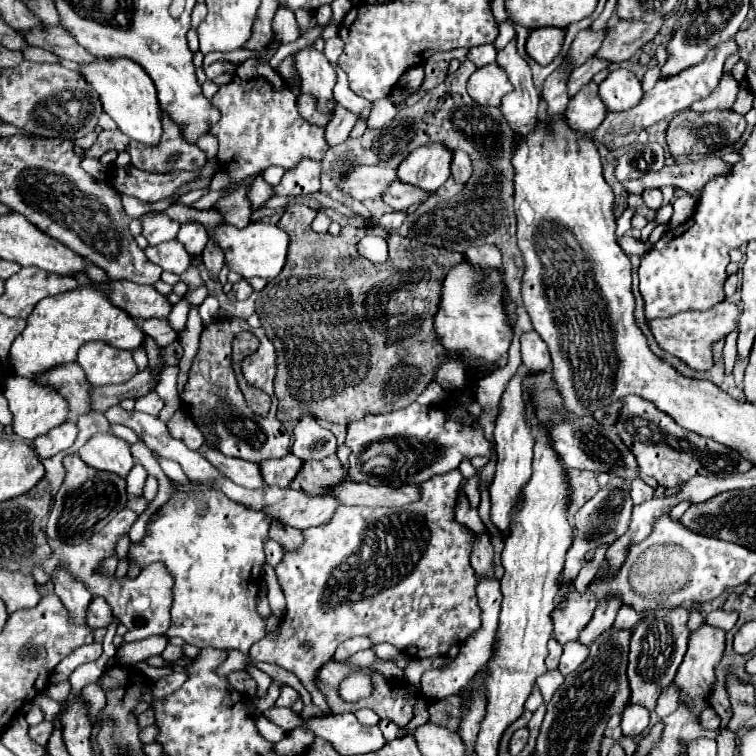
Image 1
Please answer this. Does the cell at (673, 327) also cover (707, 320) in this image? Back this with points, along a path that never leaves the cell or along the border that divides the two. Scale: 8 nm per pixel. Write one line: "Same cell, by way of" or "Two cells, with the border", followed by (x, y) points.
Same cell, by way of (689, 325)

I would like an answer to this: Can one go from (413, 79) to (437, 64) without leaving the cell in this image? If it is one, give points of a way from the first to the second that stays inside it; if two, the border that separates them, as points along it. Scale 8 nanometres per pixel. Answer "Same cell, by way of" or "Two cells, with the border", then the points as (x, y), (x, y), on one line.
Two cells, with the border (420, 93), (423, 83), (426, 79), (426, 73), (422, 66)

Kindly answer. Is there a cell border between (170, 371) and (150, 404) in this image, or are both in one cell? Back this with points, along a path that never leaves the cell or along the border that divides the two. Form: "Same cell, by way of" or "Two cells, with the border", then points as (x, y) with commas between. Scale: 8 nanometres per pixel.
Two cells, with the border (154, 390), (157, 391), (158, 395), (162, 398), (162, 401), (164, 401), (164, 408), (159, 413), (159, 416)

